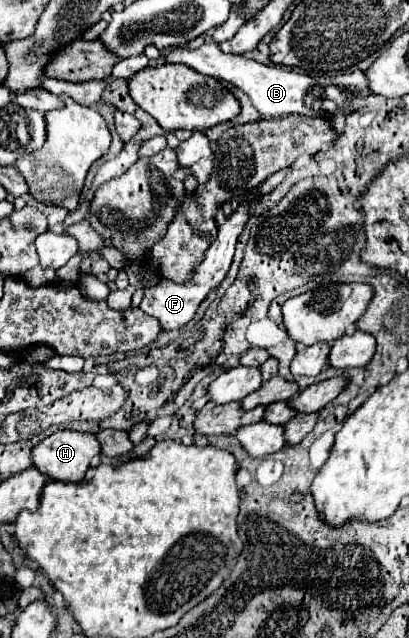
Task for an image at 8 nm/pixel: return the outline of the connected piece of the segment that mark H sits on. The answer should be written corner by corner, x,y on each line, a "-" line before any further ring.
59,430
33,448
33,464
53,480
79,482
93,456
101,454
95,434

